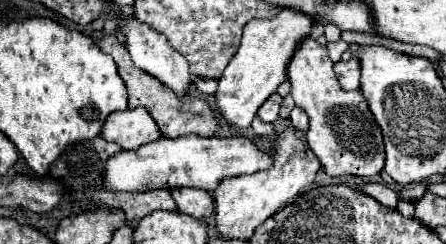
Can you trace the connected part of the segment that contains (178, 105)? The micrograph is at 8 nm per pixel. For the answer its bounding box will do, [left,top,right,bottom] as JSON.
[98,36,218,138]

